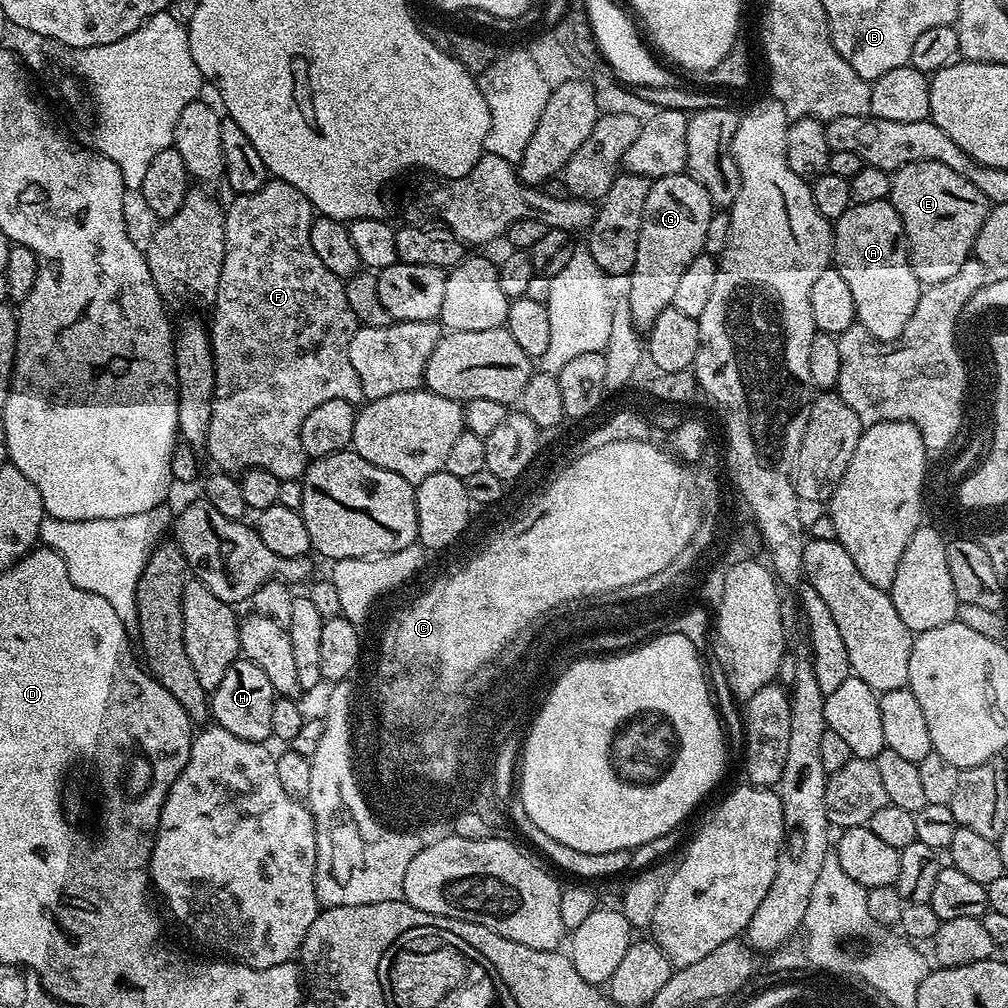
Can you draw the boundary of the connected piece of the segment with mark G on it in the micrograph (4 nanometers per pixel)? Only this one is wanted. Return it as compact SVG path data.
M687 174L653 179L649 183L646 203L642 206L642 226L638 230L638 254L626 280L626 303L637 332L649 333L660 312L672 307L674 290L682 274L686 274L686 266L705 251L712 213L714 207L706 190Z

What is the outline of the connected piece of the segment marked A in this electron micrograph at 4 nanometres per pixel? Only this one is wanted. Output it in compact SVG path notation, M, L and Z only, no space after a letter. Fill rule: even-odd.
M887 199L869 202L866 205L852 204L834 221L832 230L831 263L846 278L846 286L850 286L850 295L854 298L856 324L865 328L875 340L897 340L906 330L906 322L914 314L918 306L918 298L922 291L919 278L908 261L908 245L904 238L904 223L898 210Z

